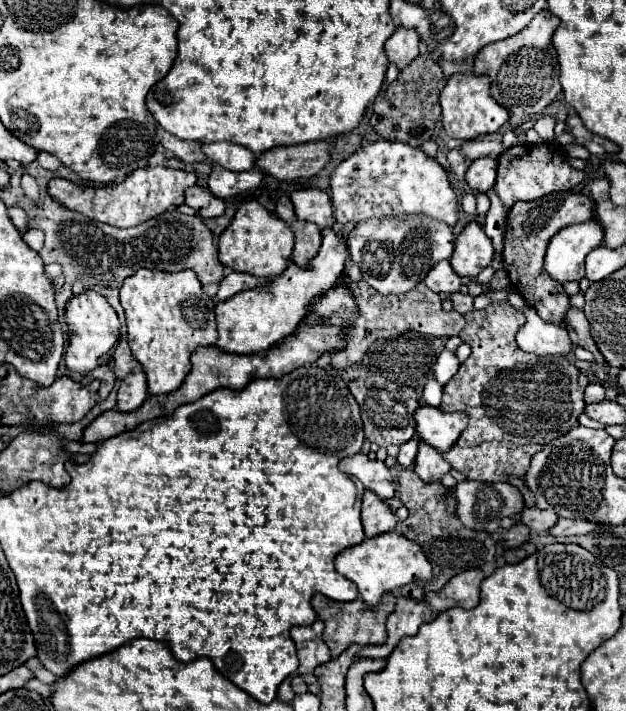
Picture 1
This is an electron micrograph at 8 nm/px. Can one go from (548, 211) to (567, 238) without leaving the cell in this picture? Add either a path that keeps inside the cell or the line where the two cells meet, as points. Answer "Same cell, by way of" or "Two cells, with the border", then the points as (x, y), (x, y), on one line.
Two cells, with the border (563, 284), (554, 281), (545, 268), (546, 251), (549, 242), (564, 227), (569, 227), (576, 223), (585, 223), (595, 218)

